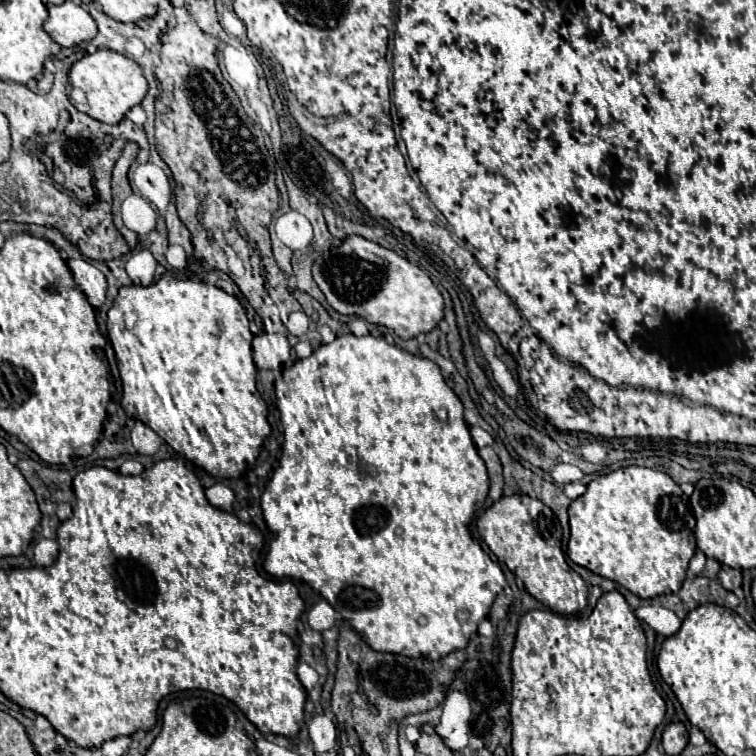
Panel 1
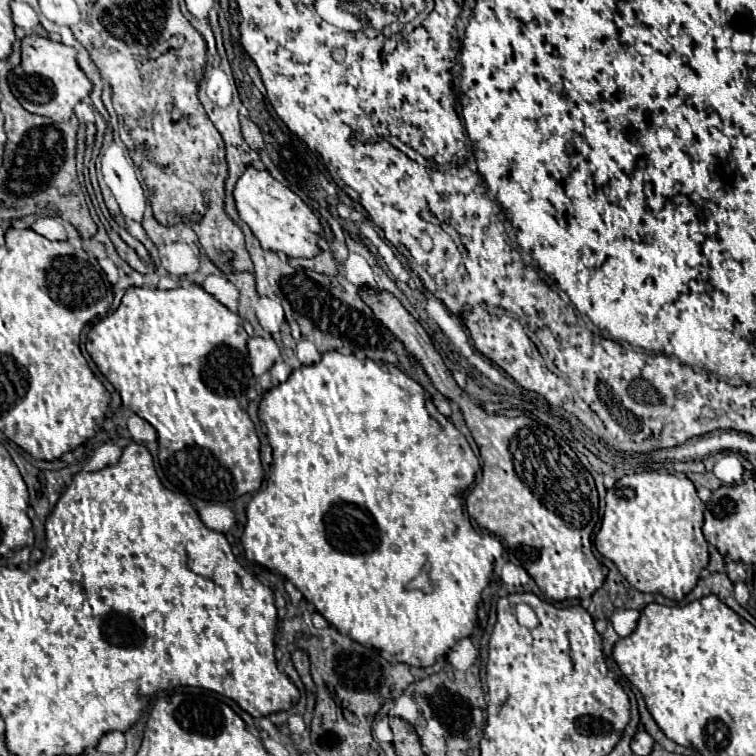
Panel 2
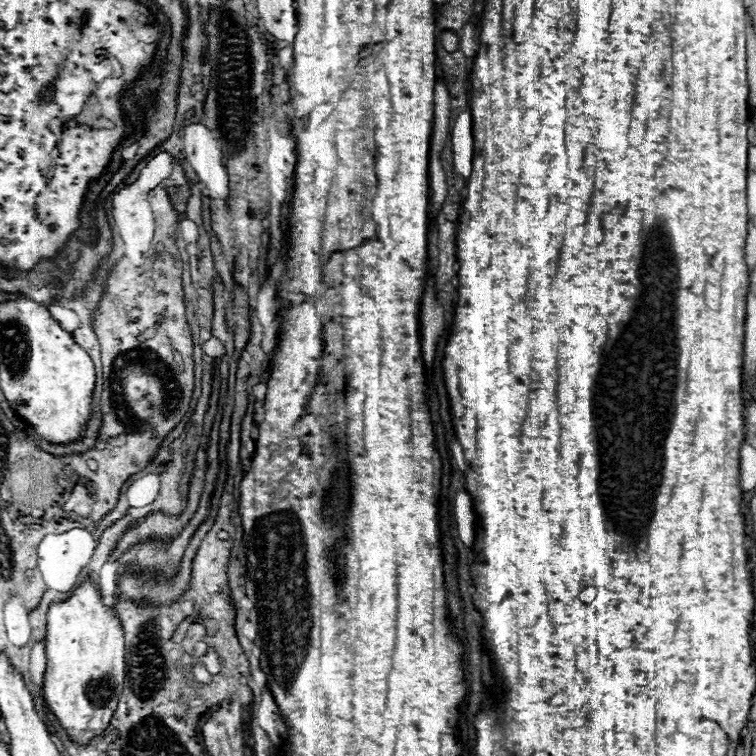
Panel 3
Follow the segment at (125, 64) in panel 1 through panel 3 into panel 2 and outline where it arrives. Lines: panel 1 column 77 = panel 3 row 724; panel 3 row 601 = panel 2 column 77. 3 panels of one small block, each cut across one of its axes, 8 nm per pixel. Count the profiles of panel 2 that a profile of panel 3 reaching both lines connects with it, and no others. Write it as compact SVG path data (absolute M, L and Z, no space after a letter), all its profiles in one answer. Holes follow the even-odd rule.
M36 34L22 40L22 62L8 74L8 84L24 110L48 116L54 122L66 122L74 114L74 106L92 90L92 82L78 68L76 50Z

